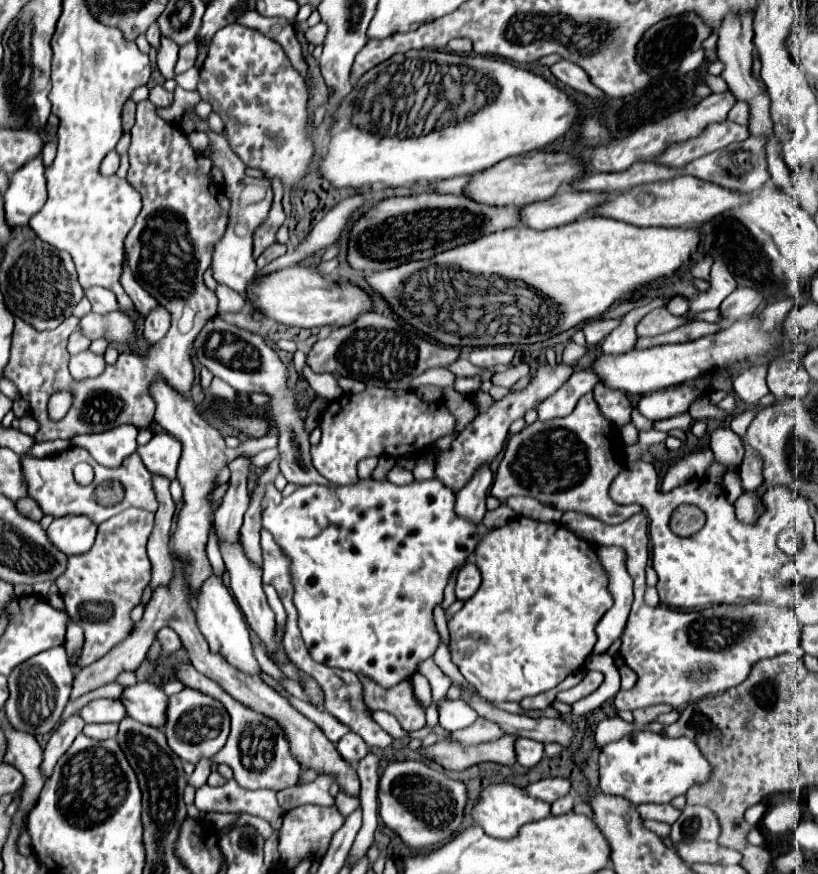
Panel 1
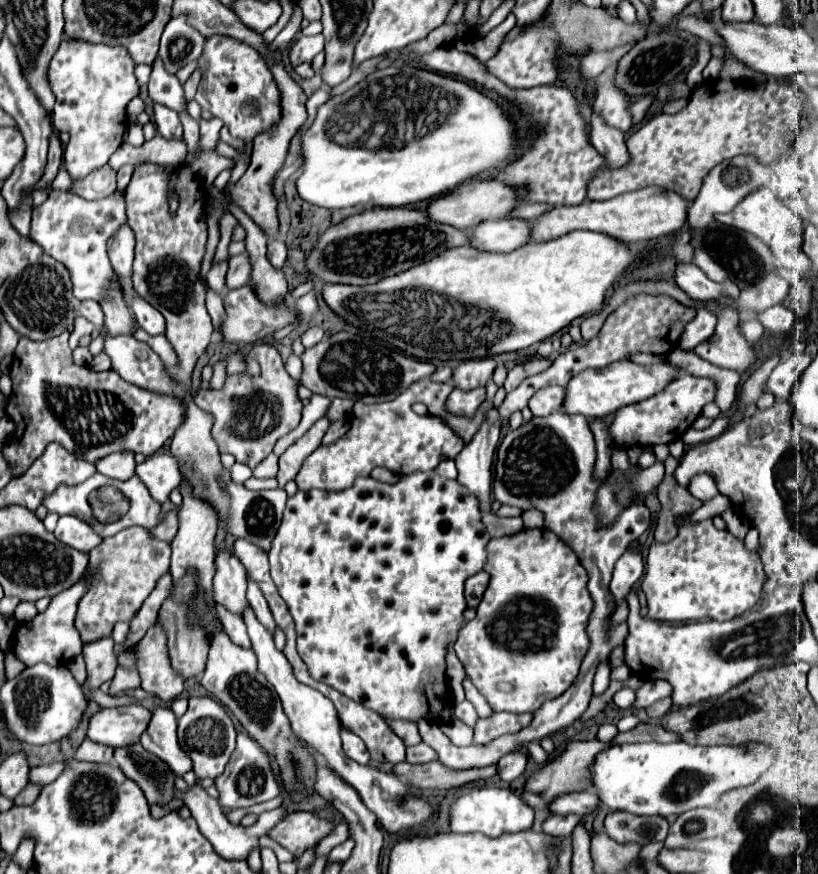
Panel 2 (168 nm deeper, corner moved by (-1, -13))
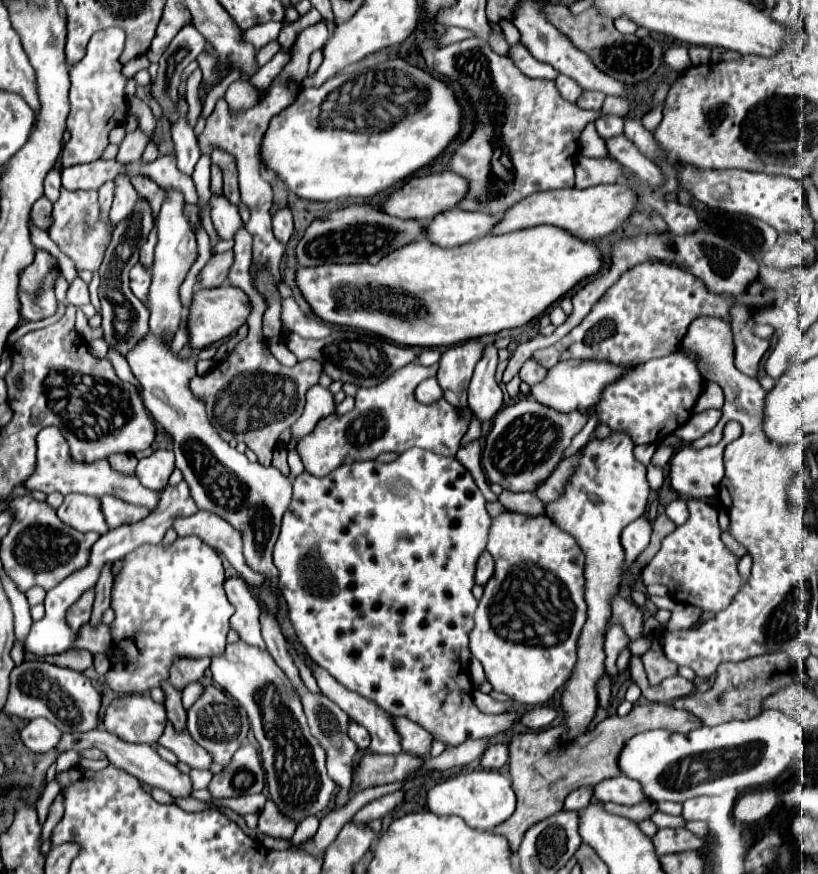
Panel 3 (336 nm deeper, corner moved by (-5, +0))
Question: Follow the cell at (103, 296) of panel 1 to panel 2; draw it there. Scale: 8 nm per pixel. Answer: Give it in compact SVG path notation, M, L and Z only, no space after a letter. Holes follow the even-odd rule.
M83 300L79 304L79 312L81 312L81 316L85 316L95 326L103 326L105 324L105 314L103 314L101 306L97 302L93 302L93 300Z

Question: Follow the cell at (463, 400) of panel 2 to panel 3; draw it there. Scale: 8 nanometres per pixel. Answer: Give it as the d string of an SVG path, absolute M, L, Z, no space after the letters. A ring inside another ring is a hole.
M409 363L375 387L361 387L355 395L355 407L349 413L335 413L329 415L329 419L321 419L313 435L299 441L297 451L303 459L305 471L315 477L323 477L343 463L375 459L385 451L403 453L409 447L421 447L443 457L455 457L473 413L449 407L444 398L435 405L417 403L413 391L427 377L429 367Z

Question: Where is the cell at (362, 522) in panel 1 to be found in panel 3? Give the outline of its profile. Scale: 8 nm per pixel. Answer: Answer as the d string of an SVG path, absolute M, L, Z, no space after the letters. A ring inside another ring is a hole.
M411 447L409 451L401 453L391 463L379 463L379 461L357 461L353 465L341 465L335 471L331 471L325 477L315 477L307 471L297 475L293 479L293 499L289 503L289 509L283 515L281 523L281 535L275 543L275 565L279 569L279 589L285 595L287 607L289 607L289 619L293 623L293 629L299 637L299 641L305 645L311 659L329 671L343 687L349 691L355 691L363 695L365 699L373 701L377 707L391 715L403 715L411 719L413 723L421 725L425 731L431 733L435 741L443 741L447 745L461 745L469 739L487 739L499 733L509 731L515 721L517 713L507 711L499 715L487 715L477 709L471 695L471 681L469 681L469 633L473 629L473 613L477 609L477 599L473 597L471 589L475 585L473 571L479 555L485 551L485 539L489 533L491 517L485 511L485 499L481 491L477 491L477 485L473 483L473 477L461 463L457 463L455 457L441 457L431 451Z

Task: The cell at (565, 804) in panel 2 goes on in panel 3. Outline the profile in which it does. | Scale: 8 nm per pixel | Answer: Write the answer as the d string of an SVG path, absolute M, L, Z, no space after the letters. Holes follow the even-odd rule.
M625 775L601 781L593 787L593 797L601 803L613 801L619 805L637 805L641 801L647 801L641 785L635 779L629 779Z

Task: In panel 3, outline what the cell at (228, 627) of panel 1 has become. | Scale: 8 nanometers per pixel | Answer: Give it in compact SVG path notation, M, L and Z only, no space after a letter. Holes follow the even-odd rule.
M237 641L227 645L223 655L211 659L211 673L215 683L237 699L249 715L253 735L261 749L267 793L279 813L293 823L321 813L331 801L335 783L325 771L325 751L321 751L319 743L309 735L309 725L305 723L305 715L301 715L297 695L293 695L293 687L285 683L285 675L281 675L273 657L267 651L245 647L245 643Z

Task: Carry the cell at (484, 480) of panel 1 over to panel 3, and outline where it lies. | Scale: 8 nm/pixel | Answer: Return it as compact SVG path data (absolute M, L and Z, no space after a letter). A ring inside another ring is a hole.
M487 343L483 349L483 357L475 365L469 385L469 407L481 419L481 423L485 423L483 435L487 435L493 415L503 407L503 393L495 381L495 367L497 347L493 343Z

